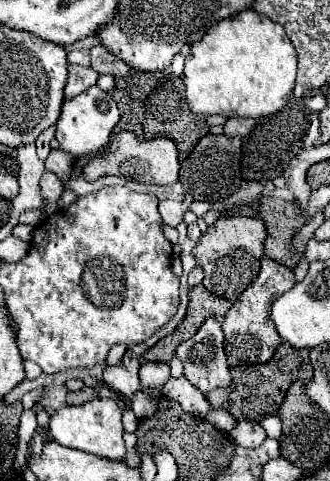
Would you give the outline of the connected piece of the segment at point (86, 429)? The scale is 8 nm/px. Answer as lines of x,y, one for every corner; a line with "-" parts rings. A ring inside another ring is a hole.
91,400
77,406
66,406
50,416
49,432
59,444
75,450
83,450
107,460
123,460
125,458
125,442
123,442
123,424
121,410
115,400

